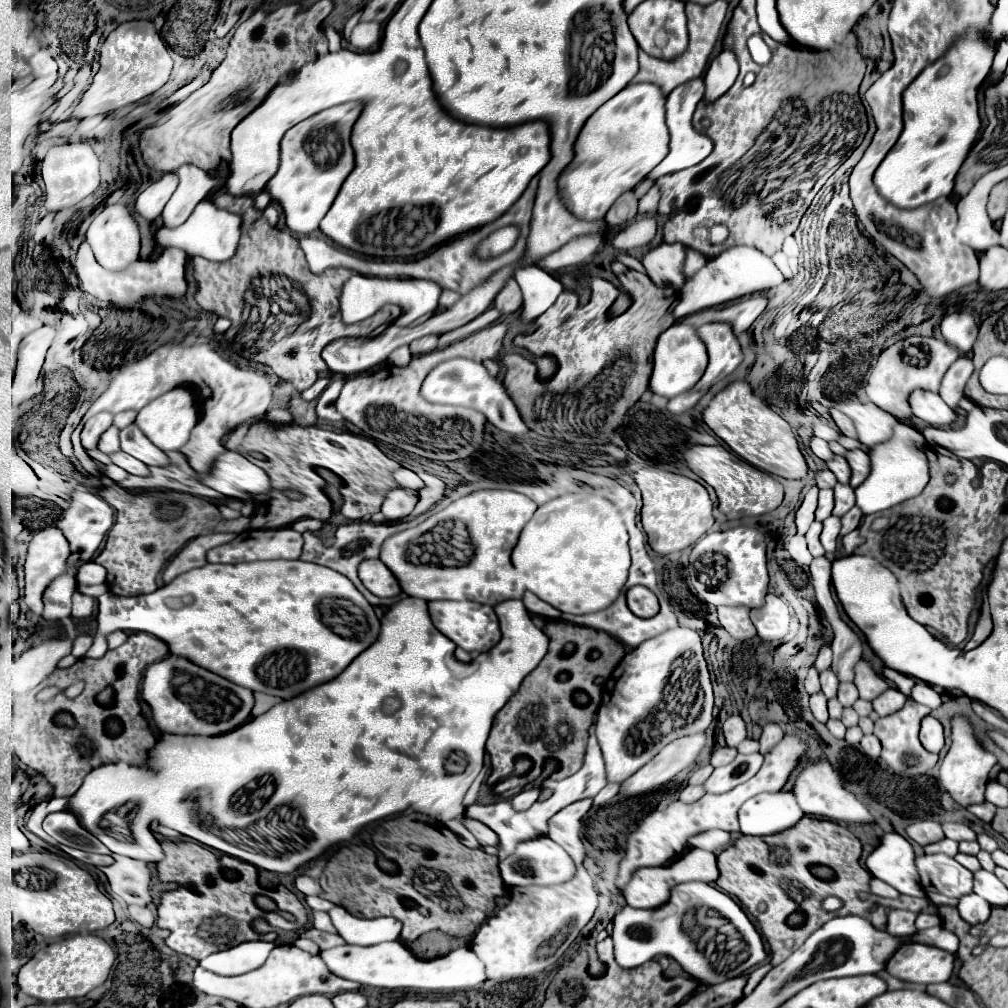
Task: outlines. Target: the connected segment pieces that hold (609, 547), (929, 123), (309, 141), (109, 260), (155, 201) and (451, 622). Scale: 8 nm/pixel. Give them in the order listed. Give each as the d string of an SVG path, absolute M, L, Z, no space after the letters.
M565 494L537 508L533 518L523 528L517 546L513 548L511 562L515 566L515 588L521 588L539 596L553 608L569 614L591 614L611 606L623 584L627 582L629 570L629 546L627 528L613 502L591 494Z
M973 34L959 38L943 58L929 64L903 92L903 131L897 144L875 170L873 182L879 194L897 208L919 208L953 190L953 178L977 140L981 120L977 112L977 88L987 78L995 48L981 46Z
M347 102L299 122L283 136L281 166L279 172L269 180L267 192L283 206L287 226L291 232L299 236L313 234L319 228L319 222L323 220L327 210L331 208L341 184L355 168L349 138L353 124L361 116L361 110L363 110L361 102Z
M125 204L105 206L87 230L87 242L93 248L97 262L107 270L123 270L139 258L139 228Z
M163 174L159 180L149 184L143 192L139 192L135 200L135 210L145 220L153 222L165 208L167 200L171 198L171 192L175 190L175 174Z
M433 600L433 602L427 602L427 608L429 608L429 616L431 616L433 626L467 652L473 652L473 650L487 652L489 648L493 648L501 640L499 620L497 620L493 608L487 604L469 602L469 600L461 600L461 602Z

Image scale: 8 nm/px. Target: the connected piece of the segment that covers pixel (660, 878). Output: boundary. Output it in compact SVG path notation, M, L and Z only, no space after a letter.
M691 848L689 852L685 852L685 856L681 856L679 860L671 862L665 868L641 868L633 874L631 882L625 886L623 896L627 900L629 906L633 908L659 908L669 900L669 892L675 884L681 882L689 882L689 880L701 880L701 882L715 882L719 878L719 870L717 870L717 862L715 862L715 854L707 852L707 850L699 850L699 848Z

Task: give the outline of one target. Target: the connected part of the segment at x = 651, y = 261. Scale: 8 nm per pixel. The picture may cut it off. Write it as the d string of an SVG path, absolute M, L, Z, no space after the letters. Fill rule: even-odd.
M661 242L641 258L641 264L655 286L671 286L675 290L681 290L687 280L683 274L685 254L687 246L679 242Z

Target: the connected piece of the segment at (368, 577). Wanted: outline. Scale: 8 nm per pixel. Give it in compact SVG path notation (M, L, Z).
M365 560L359 566L359 578L363 586L379 598L393 598L401 594L399 582L381 560Z

